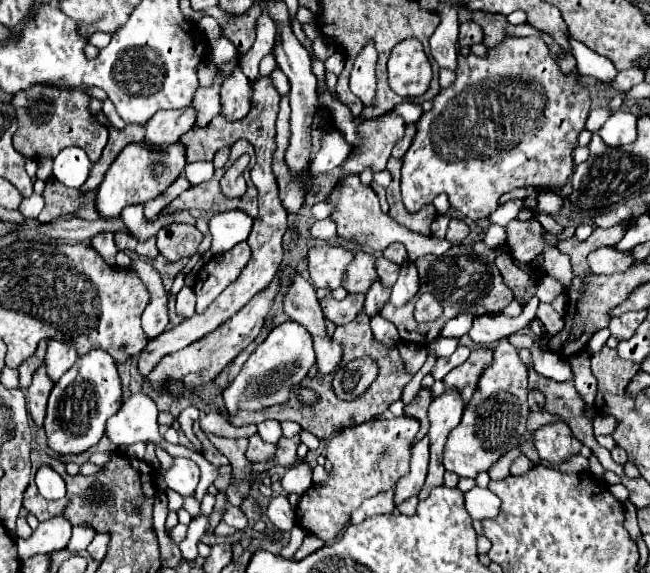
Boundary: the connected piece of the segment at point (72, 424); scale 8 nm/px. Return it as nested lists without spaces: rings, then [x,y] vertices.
[[[94,349],[82,355],[76,365],[72,365],[60,381],[54,385],[48,399],[48,413],[44,419],[44,429],[48,435],[48,447],[56,453],[70,455],[82,453],[96,445],[104,435],[106,421],[122,405],[122,383],[116,369],[116,361],[110,353]]]

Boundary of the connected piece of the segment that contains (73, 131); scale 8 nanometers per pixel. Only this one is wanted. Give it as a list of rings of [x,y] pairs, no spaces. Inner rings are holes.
[[[32,85],[30,89],[16,93],[12,105],[18,113],[18,133],[14,133],[14,147],[24,157],[56,157],[64,147],[76,145],[82,147],[90,161],[98,161],[106,141],[108,131],[102,127],[96,117],[88,111],[90,95],[84,91],[64,91],[52,85]]]

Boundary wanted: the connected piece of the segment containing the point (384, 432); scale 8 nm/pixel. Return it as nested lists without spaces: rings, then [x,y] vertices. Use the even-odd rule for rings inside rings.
[[[400,415],[390,419],[374,419],[356,427],[342,429],[326,445],[326,457],[332,463],[332,479],[324,485],[314,485],[298,503],[298,523],[322,541],[334,541],[348,525],[350,513],[364,499],[376,497],[396,485],[410,471],[412,441],[420,431],[420,421]]]

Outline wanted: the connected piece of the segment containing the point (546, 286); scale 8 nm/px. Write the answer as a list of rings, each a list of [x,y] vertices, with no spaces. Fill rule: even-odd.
[[[546,275],[546,277],[542,277],[542,279],[538,281],[538,293],[536,293],[536,295],[540,297],[540,301],[552,303],[560,293],[562,293],[562,285],[560,285],[554,277]]]

